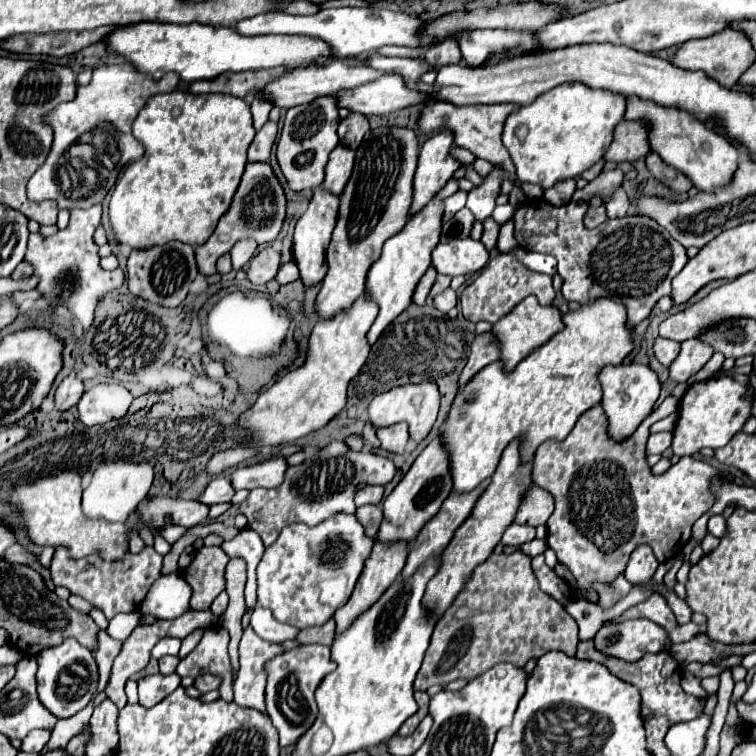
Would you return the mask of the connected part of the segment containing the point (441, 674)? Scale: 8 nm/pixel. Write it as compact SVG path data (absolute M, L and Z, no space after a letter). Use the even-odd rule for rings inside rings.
M520 551L512 555L492 553L472 571L470 581L464 583L454 603L438 619L414 687L426 691L432 685L446 687L458 677L470 681L496 663L524 667L530 659L538 659L548 651L576 655L576 645L576 621L556 599L540 591L530 567L530 557Z

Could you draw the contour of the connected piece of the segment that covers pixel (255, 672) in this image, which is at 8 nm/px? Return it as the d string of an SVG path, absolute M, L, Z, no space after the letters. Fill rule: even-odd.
M249 625L243 630L238 652L239 671L234 683L234 703L268 715L264 707L264 689L268 677L266 663L276 655L282 655L284 647L280 643L264 641Z

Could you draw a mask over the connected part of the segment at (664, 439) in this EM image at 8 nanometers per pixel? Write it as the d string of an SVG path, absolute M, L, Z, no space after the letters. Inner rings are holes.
M662 431L662 433L654 433L648 439L646 445L646 455L654 455L654 453L662 453L672 445L672 431Z

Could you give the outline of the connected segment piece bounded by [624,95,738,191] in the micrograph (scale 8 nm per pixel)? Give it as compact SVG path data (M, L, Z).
M628 95L624 119L648 121L648 143L652 143L652 151L656 151L662 161L682 171L700 191L714 191L716 187L730 183L738 167L738 151L694 115L688 115L688 111L680 111L678 107L660 107L658 103L648 103L646 99L636 99L636 95Z

